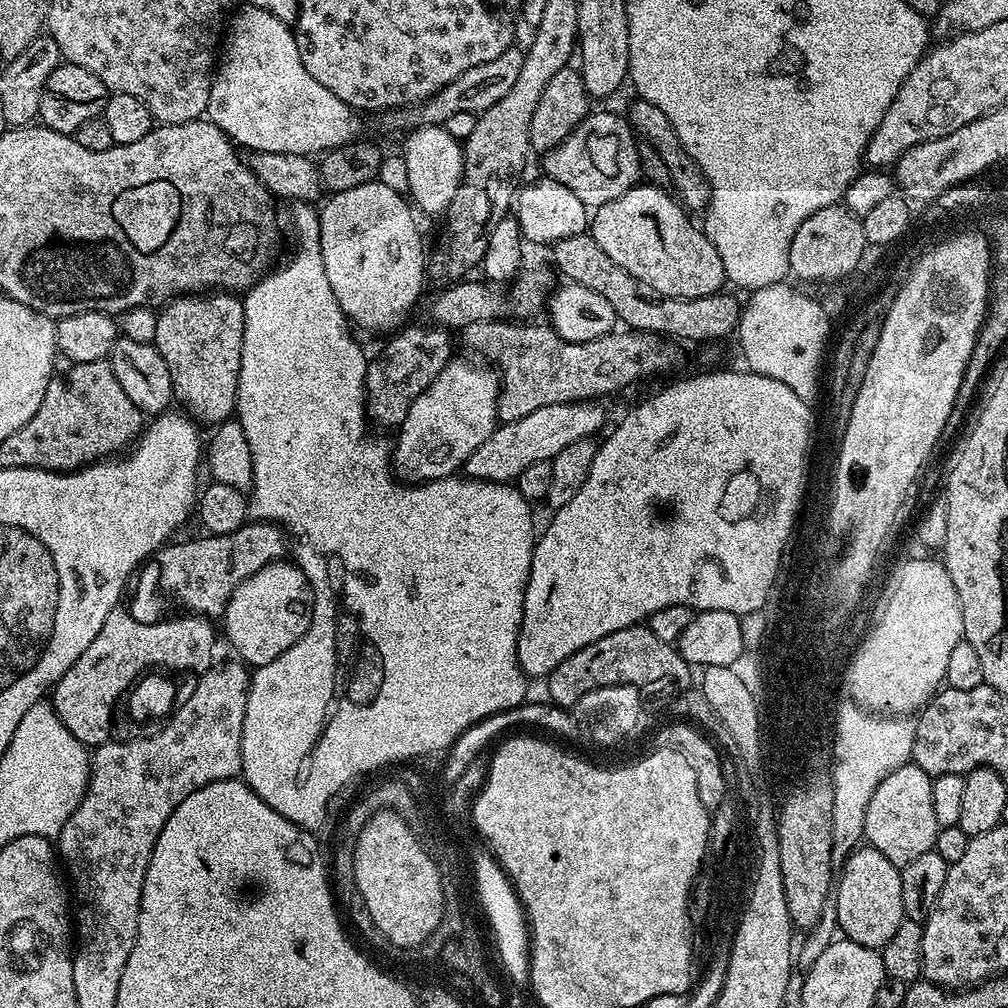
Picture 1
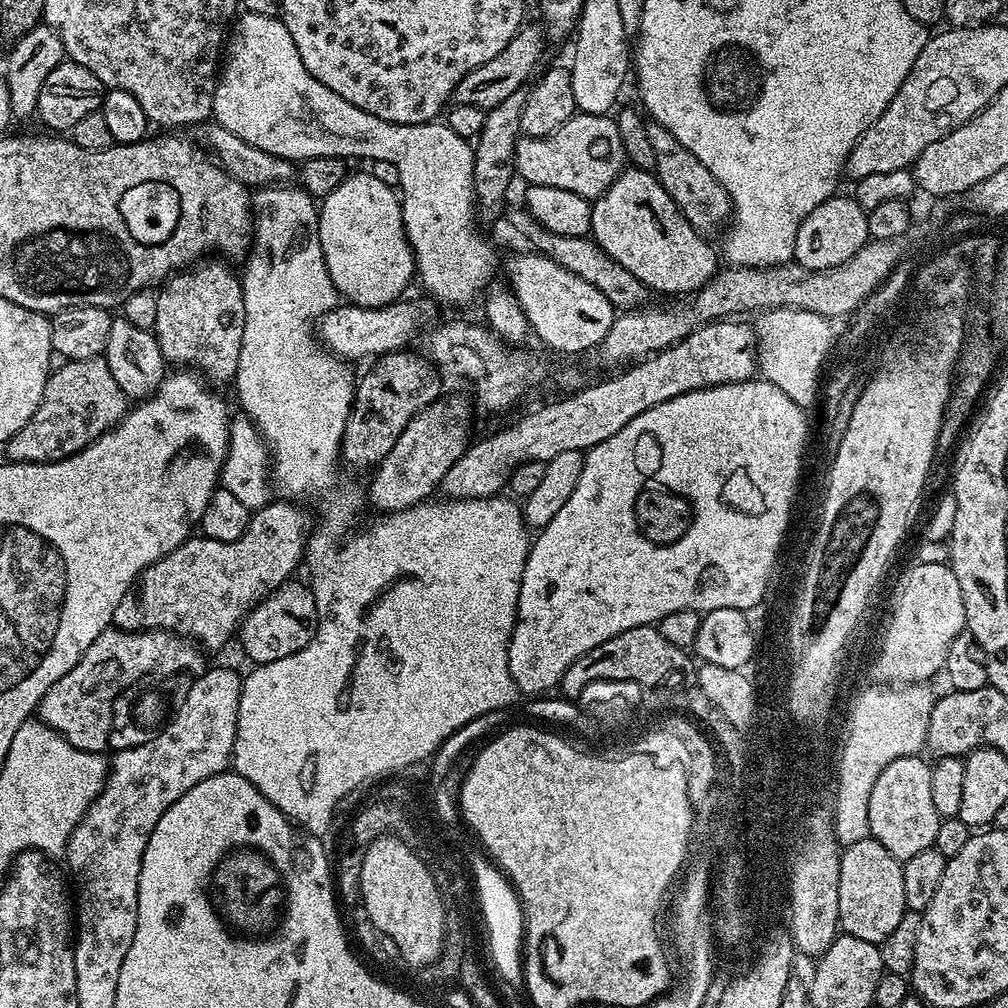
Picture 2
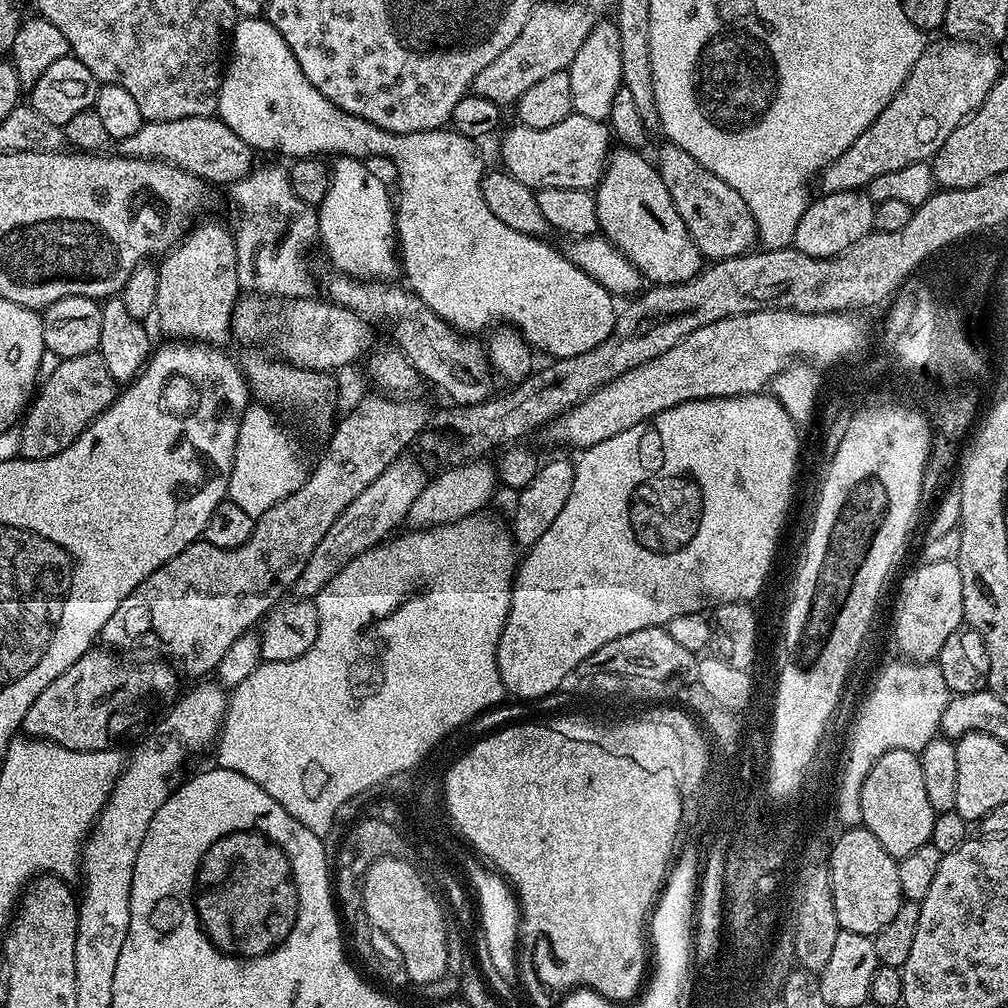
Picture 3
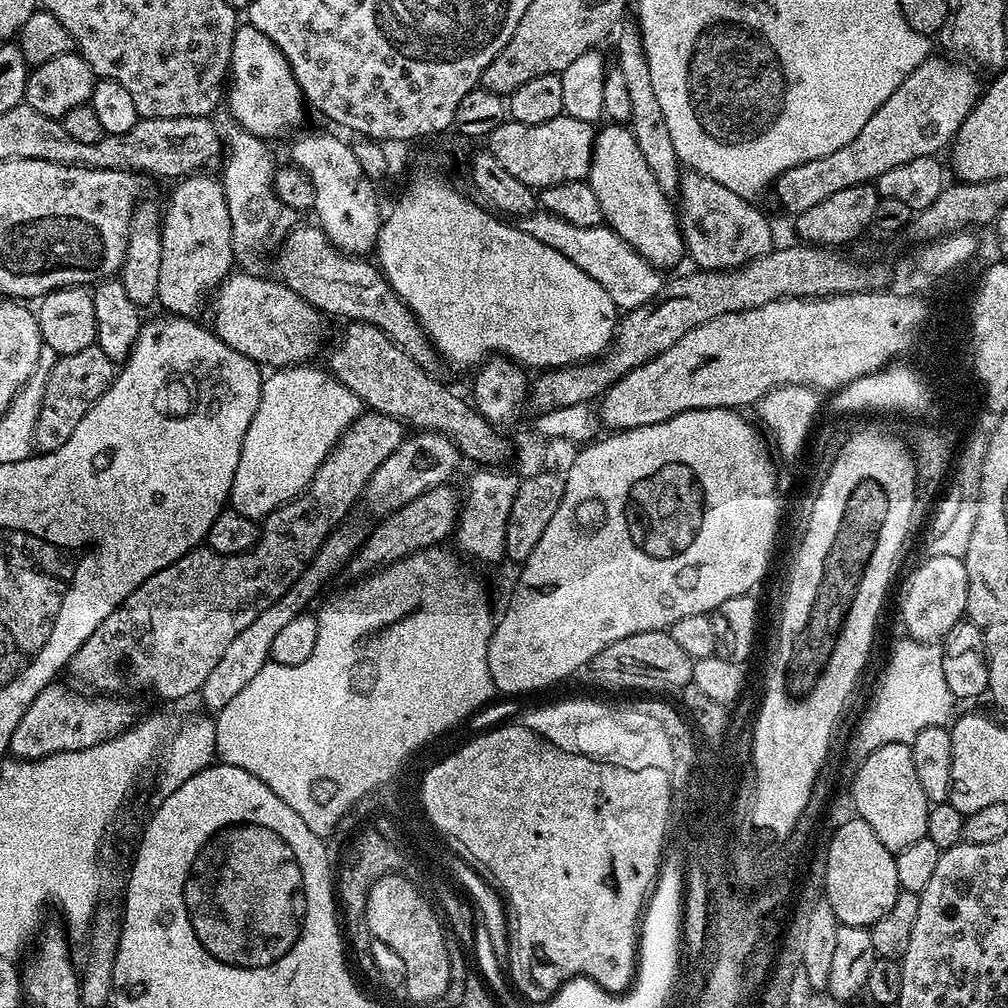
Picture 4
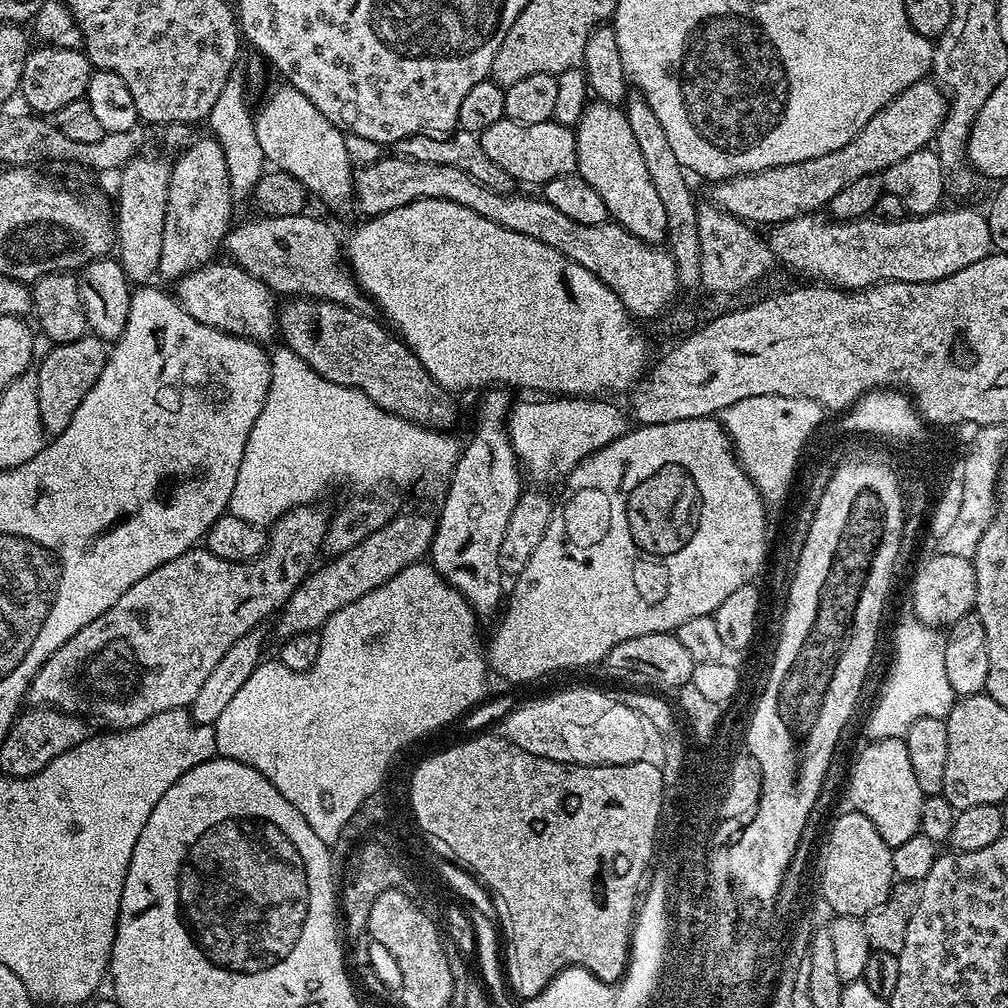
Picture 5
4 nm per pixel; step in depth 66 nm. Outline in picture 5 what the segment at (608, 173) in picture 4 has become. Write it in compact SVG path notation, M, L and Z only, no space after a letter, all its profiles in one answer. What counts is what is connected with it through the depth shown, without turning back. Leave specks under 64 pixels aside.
M592 102L574 125L576 133L576 172L606 202L609 217L627 232L653 246L665 243L666 209L654 191L654 182L646 170L642 150L630 131L627 111L615 104Z

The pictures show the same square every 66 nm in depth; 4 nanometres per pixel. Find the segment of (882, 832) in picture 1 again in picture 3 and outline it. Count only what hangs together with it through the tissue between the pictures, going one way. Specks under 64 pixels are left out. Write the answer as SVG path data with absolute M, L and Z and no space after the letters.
M890 750L882 754L870 774L866 774L866 782L862 782L860 824L878 838L886 854L899 858L931 841L935 817L930 798L926 798L919 755L910 750Z

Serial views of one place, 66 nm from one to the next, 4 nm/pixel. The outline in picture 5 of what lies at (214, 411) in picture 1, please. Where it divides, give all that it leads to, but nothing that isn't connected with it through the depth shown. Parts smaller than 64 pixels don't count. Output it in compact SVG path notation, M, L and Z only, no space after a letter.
M204 134L201 140L193 139L177 156L180 157L176 165L173 163L168 173L166 222L162 230L162 258L158 273L159 279L171 282L179 282L188 272L208 264L219 248L221 251L234 224L234 193L220 143Z

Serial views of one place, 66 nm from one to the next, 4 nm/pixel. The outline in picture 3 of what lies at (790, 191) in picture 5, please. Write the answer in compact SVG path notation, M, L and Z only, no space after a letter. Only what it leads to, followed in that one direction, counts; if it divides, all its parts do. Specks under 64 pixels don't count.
M964 38L943 39L925 47L922 58L914 62L914 70L910 70L906 82L902 82L882 114L878 114L878 118L874 118L874 122L870 122L870 126L866 126L866 130L862 130L862 134L858 134L858 138L854 138L854 142L850 142L850 146L838 154L838 158L834 158L834 162L822 169L818 176L821 193L864 190L870 182L874 182L874 178L890 174L890 170L902 170L902 166L931 161L948 135L982 106L1002 75L999 58L990 49L979 48L976 45L979 43Z

